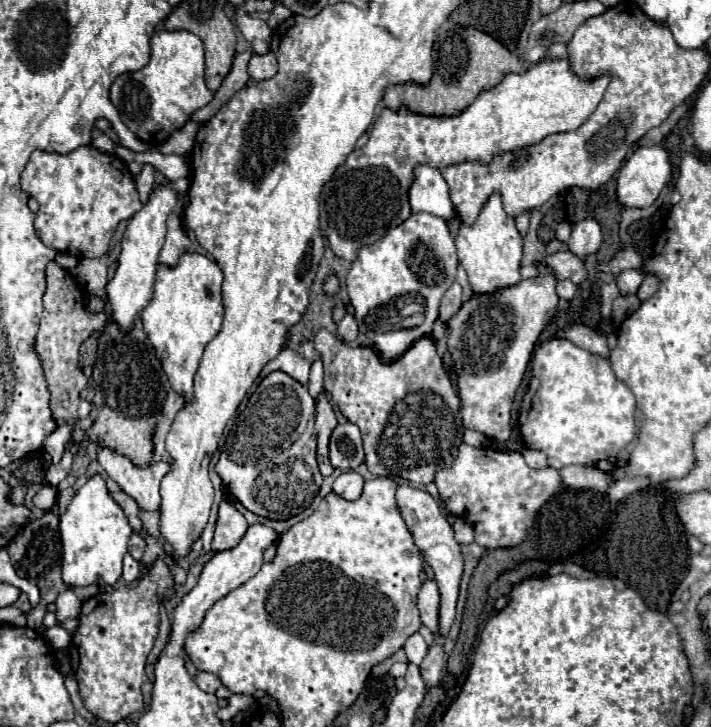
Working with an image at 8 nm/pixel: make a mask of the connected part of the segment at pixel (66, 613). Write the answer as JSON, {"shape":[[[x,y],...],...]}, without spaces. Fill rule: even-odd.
{"shape":[[[72,590],[60,592],[54,604],[56,604],[56,618],[60,622],[64,618],[76,618],[80,614],[80,606],[82,606],[82,602],[76,598],[76,594]]]}

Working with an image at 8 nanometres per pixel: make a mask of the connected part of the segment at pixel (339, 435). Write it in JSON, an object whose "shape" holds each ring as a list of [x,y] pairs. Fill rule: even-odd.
{"shape":[[[352,422],[338,424],[330,436],[330,462],[340,470],[356,470],[364,462],[360,430]]]}

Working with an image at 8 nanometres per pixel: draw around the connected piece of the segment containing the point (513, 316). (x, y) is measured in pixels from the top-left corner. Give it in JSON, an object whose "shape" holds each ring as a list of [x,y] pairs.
{"shape":[[[544,262],[536,268],[538,276],[532,280],[520,280],[520,284],[500,288],[500,292],[492,294],[472,294],[448,320],[446,346],[458,374],[464,426],[488,438],[508,440],[512,432],[510,412],[514,394],[524,378],[538,336],[558,312],[556,276],[552,268]]]}

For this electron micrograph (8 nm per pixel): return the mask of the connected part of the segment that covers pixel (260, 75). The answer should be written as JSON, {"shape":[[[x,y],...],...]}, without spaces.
{"shape":[[[266,52],[266,54],[252,54],[252,60],[248,64],[248,70],[250,70],[250,76],[254,80],[268,80],[276,74],[278,70],[278,62],[276,62],[276,56],[274,52]]]}

